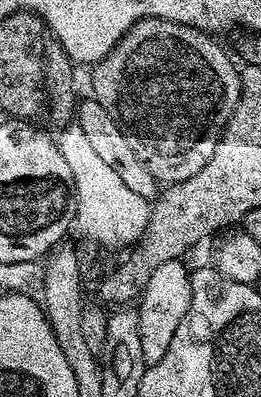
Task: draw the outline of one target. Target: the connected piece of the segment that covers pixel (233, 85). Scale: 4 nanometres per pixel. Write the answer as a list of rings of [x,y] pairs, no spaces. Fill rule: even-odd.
[[[142,18],[135,26],[128,28],[121,40],[93,67],[94,90],[92,90],[92,96],[104,108],[104,112],[108,112],[108,116],[112,116],[112,120],[116,120],[120,132],[124,132],[126,146],[132,148],[132,152],[136,152],[136,156],[142,161],[144,168],[148,168],[148,172],[152,172],[152,176],[160,184],[173,184],[188,180],[188,176],[196,176],[196,172],[200,172],[200,168],[204,168],[204,164],[208,164],[208,160],[212,160],[212,152],[216,152],[216,144],[222,136],[222,129],[226,127],[226,121],[232,116],[232,112],[240,100],[242,79],[239,67],[237,65],[234,67],[233,60],[214,42],[217,41],[211,35],[191,26],[176,24],[172,20]]]

